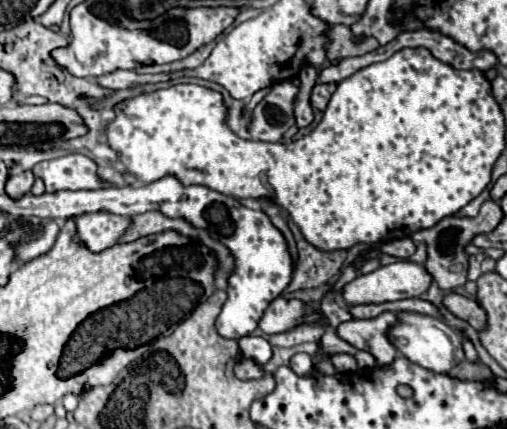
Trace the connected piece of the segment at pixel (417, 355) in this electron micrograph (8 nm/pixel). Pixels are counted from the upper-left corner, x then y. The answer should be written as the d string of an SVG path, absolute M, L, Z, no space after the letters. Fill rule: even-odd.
M398 311L396 319L398 321L388 329L388 339L398 349L398 353L402 353L410 361L418 363L420 367L436 371L436 373L448 373L454 367L454 361L460 363L464 359L460 333L456 329L452 329L450 325L446 325L444 321L440 321L436 317L430 317L430 315L410 313L410 311ZM394 337L404 337L408 343L406 345L398 345L394 341Z

